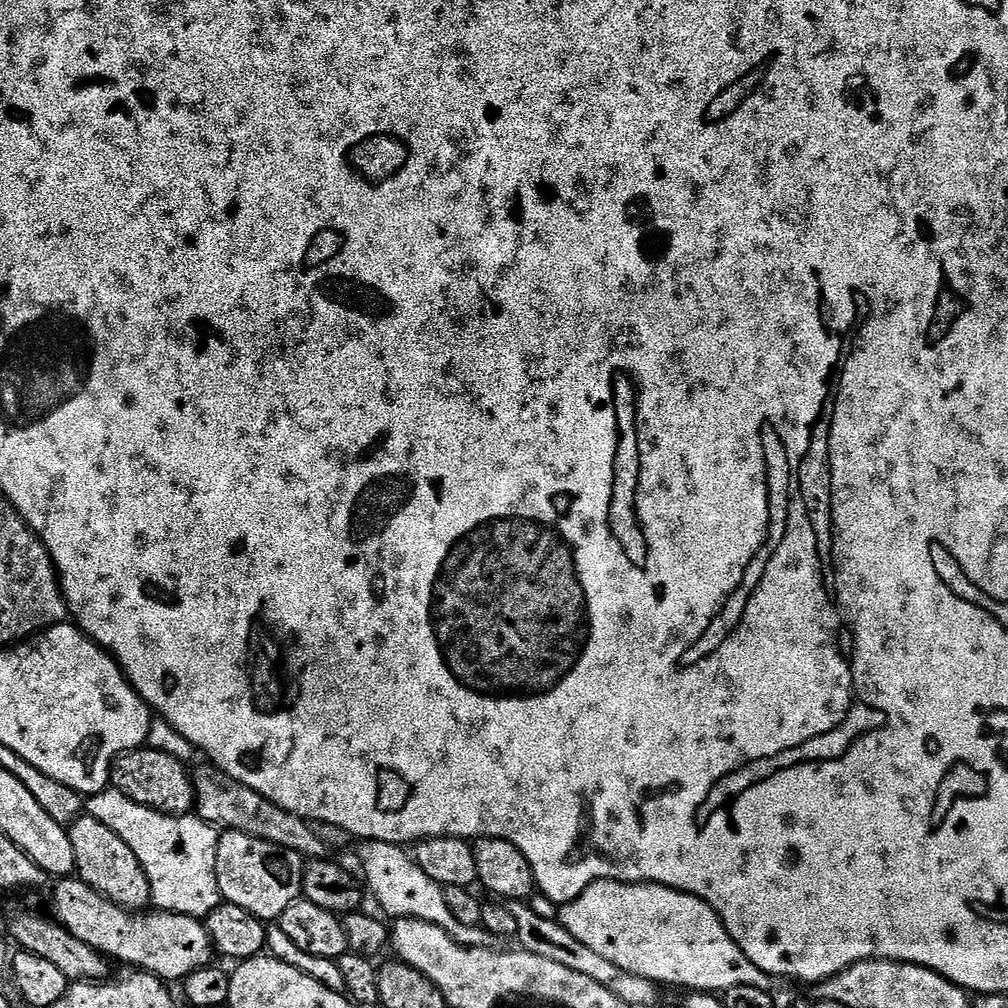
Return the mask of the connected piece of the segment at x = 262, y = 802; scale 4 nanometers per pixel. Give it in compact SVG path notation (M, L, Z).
M197 767L194 772L196 785L194 812L201 820L205 820L220 830L241 832L247 836L270 842L274 846L294 850L308 862L329 855L323 838L315 832L317 829L309 821L303 820L298 814L290 814L290 810L282 810L282 806L270 802L270 798L262 798L262 794L258 794L258 790L250 790L250 786L230 778L230 774L226 774L221 768L207 767Z

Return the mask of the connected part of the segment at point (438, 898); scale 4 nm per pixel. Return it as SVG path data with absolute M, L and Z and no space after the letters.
M371 840L360 847L362 847L360 864L364 867L363 883L366 885L371 899L373 896L380 903L381 910L379 909L379 911L385 917L418 918L422 922L430 922L434 926L446 930L446 934L450 934L450 938L454 938L467 948L499 949L501 947L501 940L486 931L484 927L462 926L462 922L458 922L458 918L454 918L454 914L450 914L450 906L446 906L444 889L430 879L426 870L422 870L416 865L415 859L409 853L408 856L404 853L407 851L401 845Z

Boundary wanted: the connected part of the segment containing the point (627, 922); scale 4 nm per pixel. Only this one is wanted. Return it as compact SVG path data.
M595 880L578 899L563 905L560 909L559 922L578 938L578 942L590 946L614 962L614 966L622 966L622 970L630 970L630 974L638 974L642 978L650 978L656 984L667 986L677 984L683 990L722 994L734 986L758 986L758 990L772 992L773 977L767 976L730 938L726 926L720 921L720 915L706 902L697 896L667 888L661 884L623 884L617 880Z

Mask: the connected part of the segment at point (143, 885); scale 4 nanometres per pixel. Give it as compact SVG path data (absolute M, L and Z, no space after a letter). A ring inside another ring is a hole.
M82 815L68 828L68 837L74 846L75 875L99 896L129 910L144 910L152 904L150 878L146 878L146 870L142 870L142 862L134 858L134 850L130 850L130 846L126 846L110 826L106 826L106 822Z

